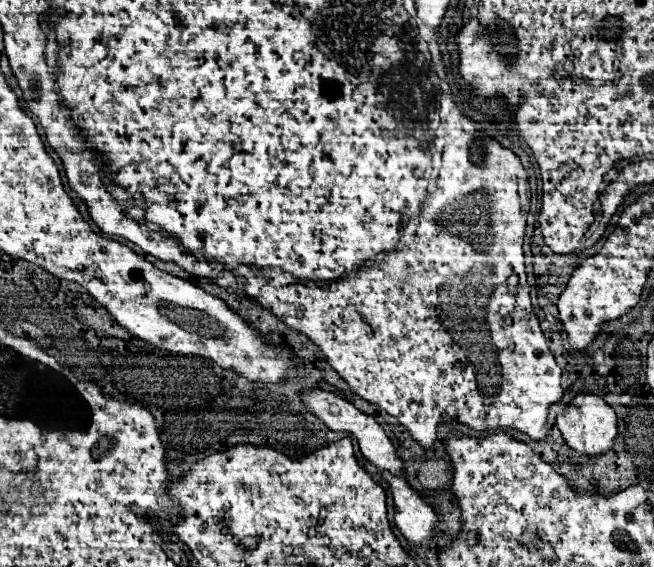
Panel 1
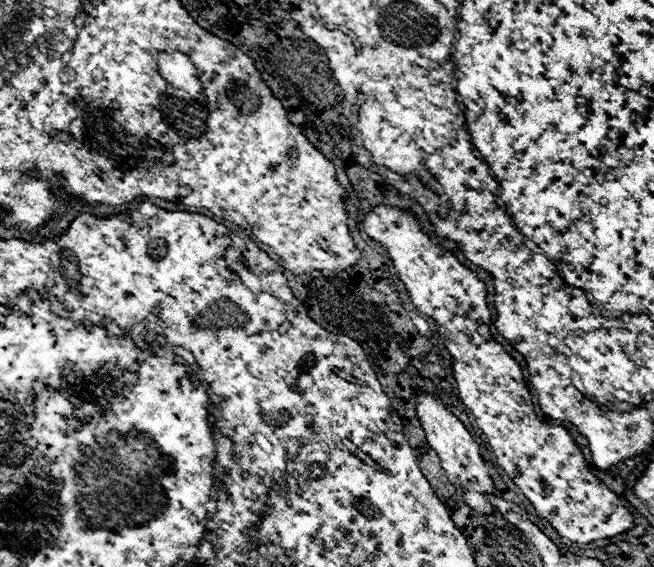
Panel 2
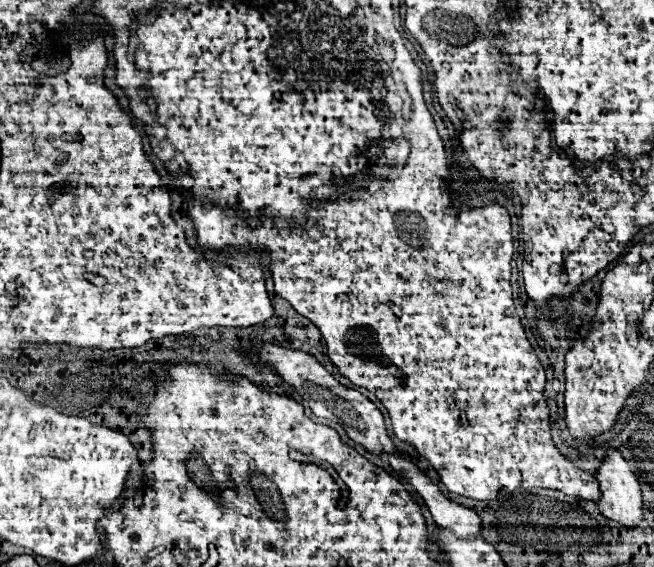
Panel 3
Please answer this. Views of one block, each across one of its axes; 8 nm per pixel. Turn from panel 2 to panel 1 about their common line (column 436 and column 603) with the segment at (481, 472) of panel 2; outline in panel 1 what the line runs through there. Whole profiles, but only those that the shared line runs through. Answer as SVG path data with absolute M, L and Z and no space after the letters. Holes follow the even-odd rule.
M578 394L572 400L572 404L568 404L564 408L564 414L558 416L556 420L558 420L558 428L564 436L564 440L568 442L568 446L574 448L582 456L598 458L598 456L606 454L614 446L614 440L618 436L616 412L600 396L594 396L594 394Z

